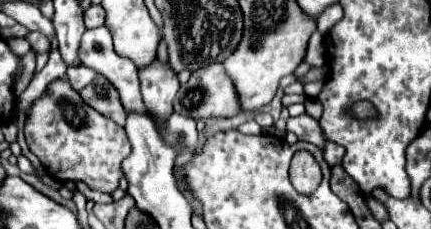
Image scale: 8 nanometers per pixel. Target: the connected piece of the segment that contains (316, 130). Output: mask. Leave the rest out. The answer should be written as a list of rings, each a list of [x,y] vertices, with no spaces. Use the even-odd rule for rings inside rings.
[[[301,114],[297,118],[289,118],[287,120],[287,130],[293,132],[299,140],[303,142],[311,142],[315,146],[321,148],[321,144],[325,144],[325,138],[321,136],[321,126],[315,118],[311,118],[309,114]]]

